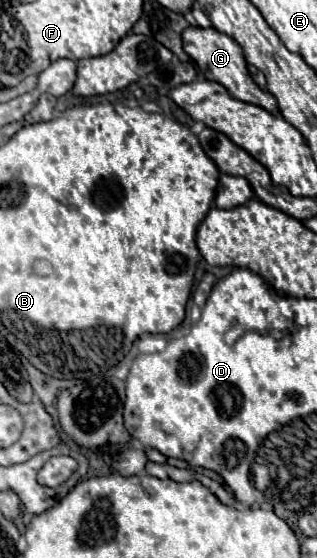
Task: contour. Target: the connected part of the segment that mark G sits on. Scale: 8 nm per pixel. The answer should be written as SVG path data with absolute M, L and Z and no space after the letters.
M189 27L185 29L183 33L183 49L193 57L193 61L199 65L199 69L203 71L203 75L209 79L209 81L217 81L221 83L231 97L239 99L239 101L245 101L245 103L251 103L251 105L259 105L263 109L267 109L269 113L273 115L281 115L279 113L279 107L277 107L277 101L275 97L261 89L253 77L249 75L247 71L247 65L245 65L245 57L243 57L243 51L239 47L239 43L231 37L227 37L225 33L219 33L217 29L201 29L201 27Z

